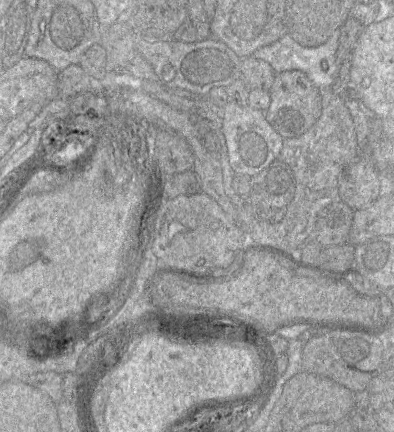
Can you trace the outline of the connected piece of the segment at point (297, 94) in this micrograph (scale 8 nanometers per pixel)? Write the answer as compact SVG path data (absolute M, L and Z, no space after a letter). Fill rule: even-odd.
M291 70L277 74L269 94L271 103L267 111L264 112L265 118L283 139L301 136L321 116L321 92L302 71Z

